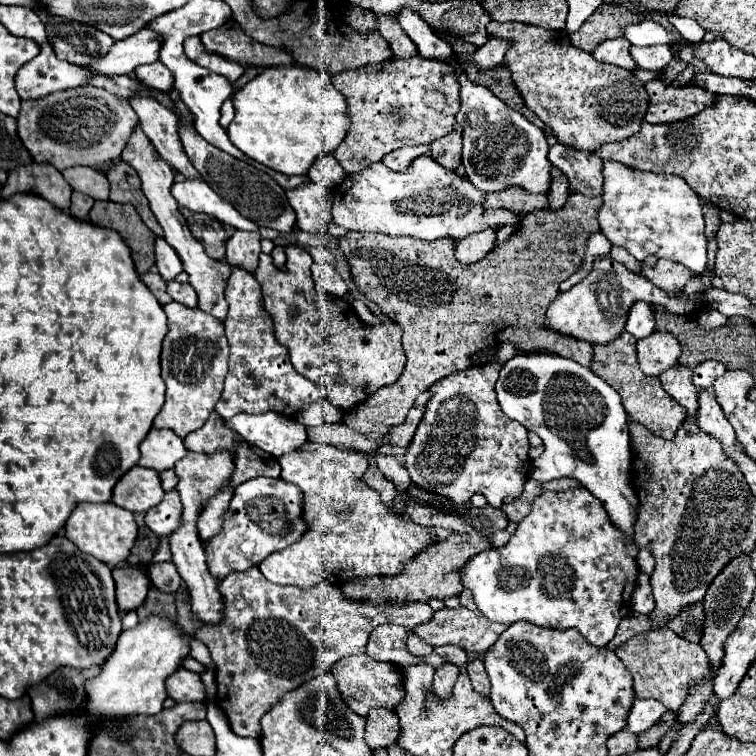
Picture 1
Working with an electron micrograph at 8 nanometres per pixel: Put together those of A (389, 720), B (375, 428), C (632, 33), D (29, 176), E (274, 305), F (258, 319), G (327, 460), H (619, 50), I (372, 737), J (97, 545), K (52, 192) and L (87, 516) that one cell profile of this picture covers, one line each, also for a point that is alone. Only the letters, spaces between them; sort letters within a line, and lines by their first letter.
A I
B
C
D K
E
F
G
H
J L

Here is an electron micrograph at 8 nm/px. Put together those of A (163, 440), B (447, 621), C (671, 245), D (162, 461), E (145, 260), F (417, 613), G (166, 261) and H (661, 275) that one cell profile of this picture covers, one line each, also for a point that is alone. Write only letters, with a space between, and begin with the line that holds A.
A D
B
C
E
F
G
H

